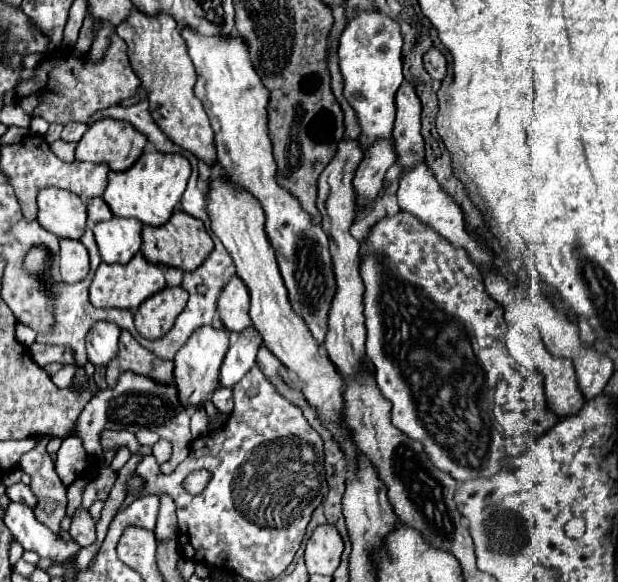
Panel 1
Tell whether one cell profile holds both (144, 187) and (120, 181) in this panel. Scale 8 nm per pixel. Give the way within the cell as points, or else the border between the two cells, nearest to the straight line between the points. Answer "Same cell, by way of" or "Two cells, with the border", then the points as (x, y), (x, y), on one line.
Same cell, by way of (143, 194), (120, 186)

